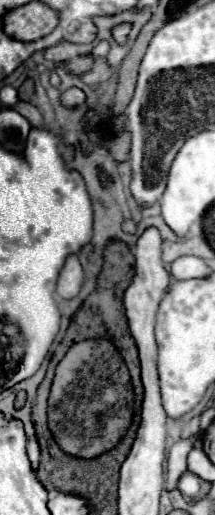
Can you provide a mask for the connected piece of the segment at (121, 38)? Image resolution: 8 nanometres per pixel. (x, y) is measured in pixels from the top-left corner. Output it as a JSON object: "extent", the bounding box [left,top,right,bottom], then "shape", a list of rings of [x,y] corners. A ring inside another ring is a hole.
{"extent":[112,22,132,46],"shape":[[[128,22],[114,26],[114,28],[112,28],[112,38],[114,38],[114,42],[120,44],[120,46],[126,44],[126,42],[128,42],[128,34],[130,34],[130,30],[132,30],[132,24],[128,24]]]}

